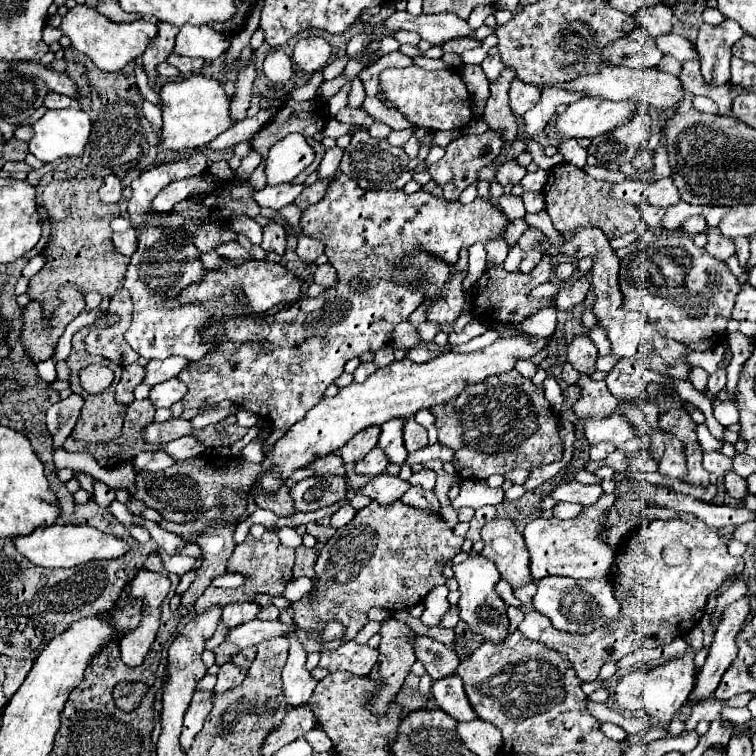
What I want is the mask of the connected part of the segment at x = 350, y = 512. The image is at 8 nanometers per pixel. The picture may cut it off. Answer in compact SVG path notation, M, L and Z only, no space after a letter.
M347 503L347 505L343 505L339 511L335 511L335 513L333 513L333 517L331 517L331 527L337 527L337 529L339 529L339 527L347 525L347 523L355 517L355 513L357 513L357 511L355 511L349 503Z

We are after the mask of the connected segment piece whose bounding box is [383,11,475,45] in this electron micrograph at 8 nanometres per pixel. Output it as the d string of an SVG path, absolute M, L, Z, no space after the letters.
M397 11L383 25L391 27L391 29L417 31L431 45L443 45L443 43L447 43L451 39L459 39L459 37L473 37L473 33L475 33L467 25L467 21L459 19L455 13L437 13L437 15L413 17L407 11Z

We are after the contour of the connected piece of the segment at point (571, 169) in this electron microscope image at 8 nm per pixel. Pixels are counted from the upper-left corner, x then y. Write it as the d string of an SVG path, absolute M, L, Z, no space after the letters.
M559 163L549 171L549 179L543 189L547 203L545 211L549 213L555 229L561 233L573 231L573 227L599 227L601 231L605 231L609 239L615 239L619 235L631 233L637 221L641 219L641 213L631 203L611 199L609 193L611 193L611 183L597 181L571 163Z

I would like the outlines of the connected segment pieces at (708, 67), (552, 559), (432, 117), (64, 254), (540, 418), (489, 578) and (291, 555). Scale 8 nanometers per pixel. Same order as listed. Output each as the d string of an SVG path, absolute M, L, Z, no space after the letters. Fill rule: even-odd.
M729 19L717 27L707 23L699 27L695 47L701 55L701 73L707 83L725 85L729 81L731 47L739 37L743 37L743 29Z
M603 495L595 505L585 507L585 511L569 521L561 519L533 519L523 535L525 545L531 557L531 575L535 581L547 575L567 575L575 579L601 579L609 575L611 563L615 559L615 551L605 541L603 533L607 531L607 513L613 507L615 497Z
M409 65L403 69L385 69L379 75L379 83L381 83L381 91L385 93L385 97L415 127L433 129L433 131L461 129L473 117L471 95L457 69L425 71L417 65Z
M87 177L87 179L67 179L53 181L43 191L43 207L47 209L51 221L51 237L49 247L45 249L47 265L31 277L27 295L33 301L41 301L45 315L51 315L53 309L59 305L57 291L59 287L71 283L79 287L81 293L99 291L101 295L113 295L121 279L125 277L129 257L115 251L111 241L111 227L109 223L119 217L119 205L103 203L97 195L103 179ZM115 259L115 265L113 265Z
M515 369L469 385L457 399L435 405L431 411L437 417L439 443L455 451L453 465L461 479L485 481L493 473L505 475L515 467L531 471L563 457L559 417L547 403L543 387L533 385Z
M481 555L477 557L469 557L463 563L457 563L451 567L455 573L455 579L459 583L459 617L479 635L483 635L487 641L499 641L505 639L507 633L507 615L505 609L507 605L503 603L503 599L497 595L495 585L499 581L499 571L495 567L495 563L491 563L491 559L485 559Z
M265 531L261 539L253 539L251 535L247 535L247 539L235 547L231 559L227 561L227 571L229 573L241 573L245 577L245 583L237 589L209 586L195 603L195 615L201 615L201 613L205 613L207 609L211 609L215 605L225 607L225 605L237 603L237 601L253 601L255 595L259 595L259 593L281 595L285 591L285 585L293 577L291 575L293 561L295 561L295 551L281 545L281 541L277 537L277 531Z

